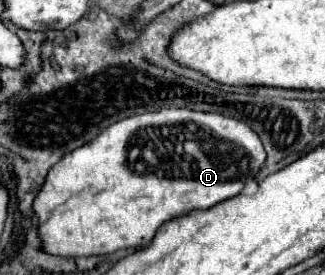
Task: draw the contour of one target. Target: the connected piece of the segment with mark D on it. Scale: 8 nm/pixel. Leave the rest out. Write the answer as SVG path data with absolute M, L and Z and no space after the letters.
M159 109L159 111L147 111L141 115L133 115L123 121L117 121L115 125L109 125L105 131L101 131L99 137L95 137L95 141L89 141L83 147L71 151L69 155L63 157L63 161L57 161L51 167L33 203L33 209L39 215L39 233L43 239L43 249L47 249L47 253L51 255L61 255L61 257L87 257L87 255L105 255L105 253L113 253L113 251L127 249L127 247L145 247L155 237L155 231L159 229L159 225L169 221L171 217L183 215L191 209L207 209L229 197L239 195L245 183L249 179L255 179L261 165L265 163L265 157L267 155L265 155L259 135L243 121L233 119L233 117L223 117L221 113L203 113L203 111L191 111L191 109Z

